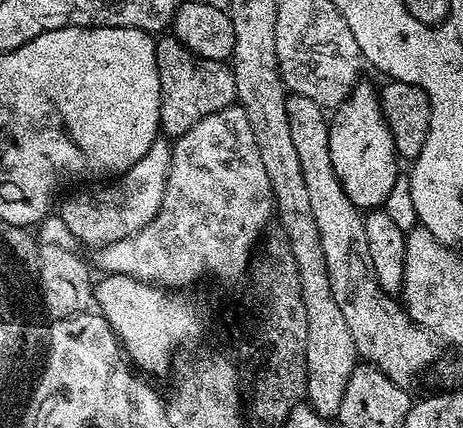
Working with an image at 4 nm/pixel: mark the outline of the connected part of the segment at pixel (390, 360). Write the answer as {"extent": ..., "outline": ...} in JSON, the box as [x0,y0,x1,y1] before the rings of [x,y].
{"extent":[286,95,439,385],"outline":[[[290,95],[286,99],[286,104],[287,122],[291,126],[291,139],[293,139],[296,153],[299,154],[299,166],[303,166],[303,182],[307,182],[307,195],[311,198],[311,211],[315,214],[315,226],[319,226],[319,242],[323,246],[323,258],[331,282],[331,294],[335,294],[335,302],[343,313],[343,322],[347,322],[347,330],[351,330],[351,342],[355,342],[357,355],[366,365],[378,368],[397,384],[408,385],[408,380],[416,372],[423,371],[436,358],[437,348],[439,349],[438,341],[428,332],[417,327],[405,313],[404,307],[392,295],[382,292],[379,286],[371,262],[371,254],[367,254],[365,221],[362,213],[351,202],[351,198],[347,198],[335,174],[335,166],[331,166],[329,120],[326,109],[311,102],[311,98],[306,96]]]}

